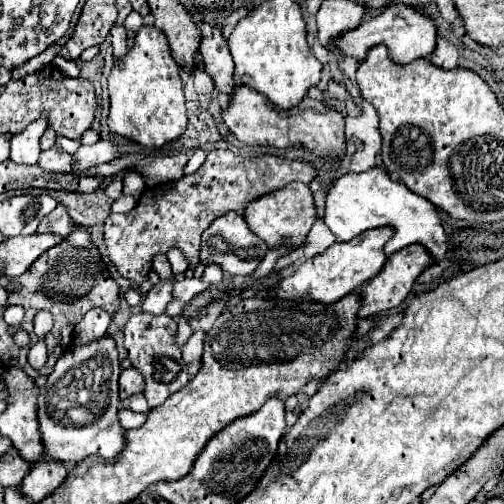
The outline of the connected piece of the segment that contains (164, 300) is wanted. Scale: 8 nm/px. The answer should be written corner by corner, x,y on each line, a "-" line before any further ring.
175,277
173,279
161,279
159,283
155,283
151,287
151,291
145,295
141,309
153,315
161,315
167,307
167,303
171,301
173,295
173,285
175,285

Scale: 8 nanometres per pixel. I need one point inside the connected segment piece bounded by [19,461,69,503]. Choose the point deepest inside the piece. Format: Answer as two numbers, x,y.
45,476

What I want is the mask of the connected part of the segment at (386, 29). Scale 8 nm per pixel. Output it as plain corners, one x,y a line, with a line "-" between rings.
389,5
381,15
361,23
357,29
351,29
349,33
345,33
343,37
339,37
333,45
343,51
345,55
351,55
355,59
363,59
367,55
367,49
373,45
387,45
389,49
389,57
395,63
411,63
415,59
421,57
429,57
435,49
435,41
437,41
437,27
435,21
419,7
411,7
411,5

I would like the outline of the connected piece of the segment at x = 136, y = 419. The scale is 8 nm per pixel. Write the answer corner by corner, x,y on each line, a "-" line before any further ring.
121,409
121,423
127,429
139,427
145,419
147,419
147,413
133,413
133,411
127,411
127,409

